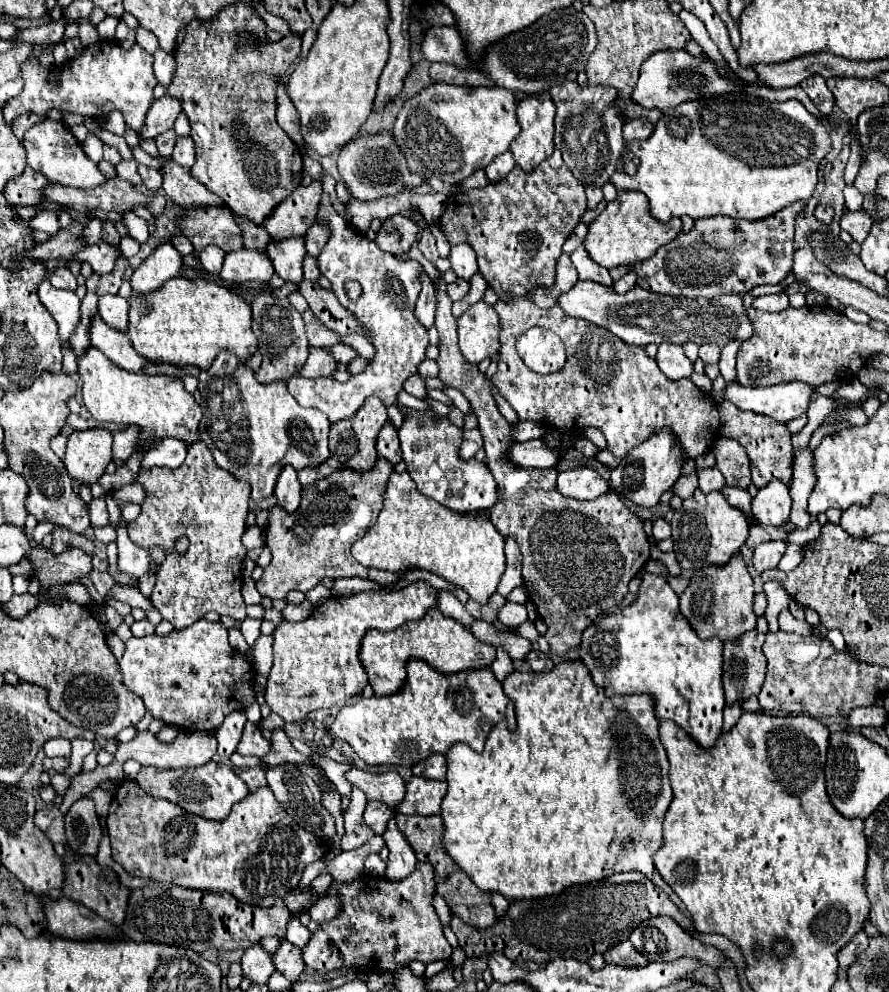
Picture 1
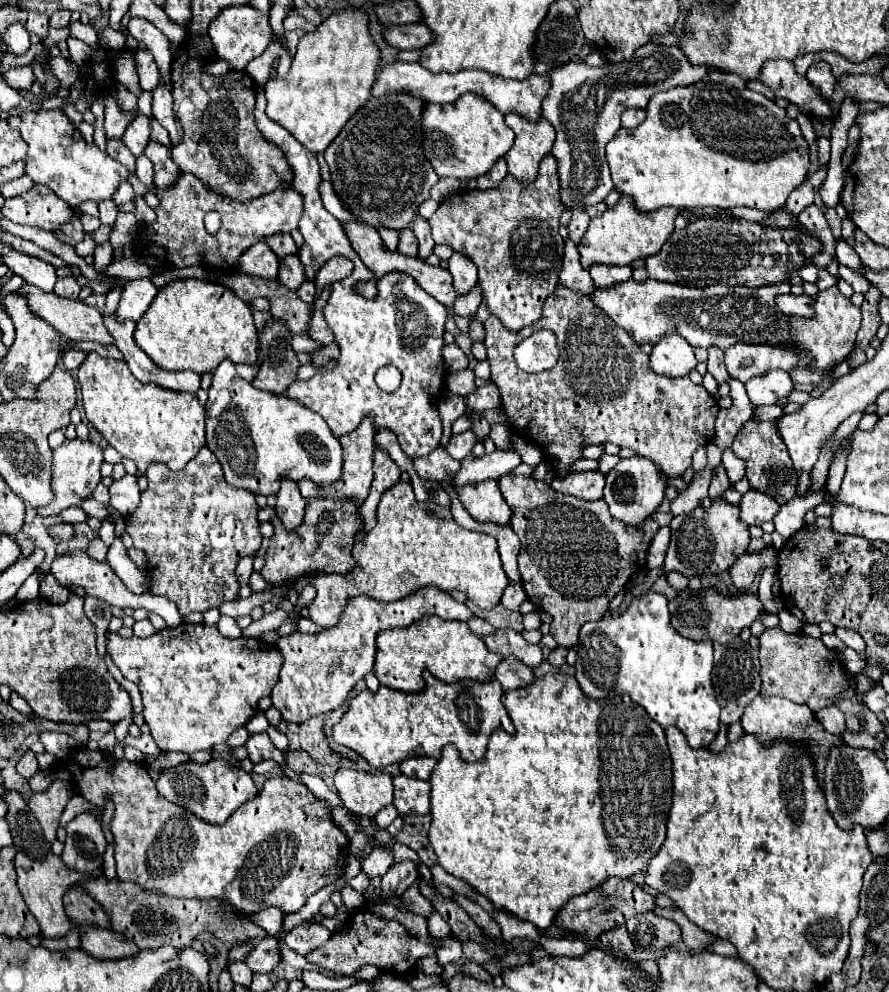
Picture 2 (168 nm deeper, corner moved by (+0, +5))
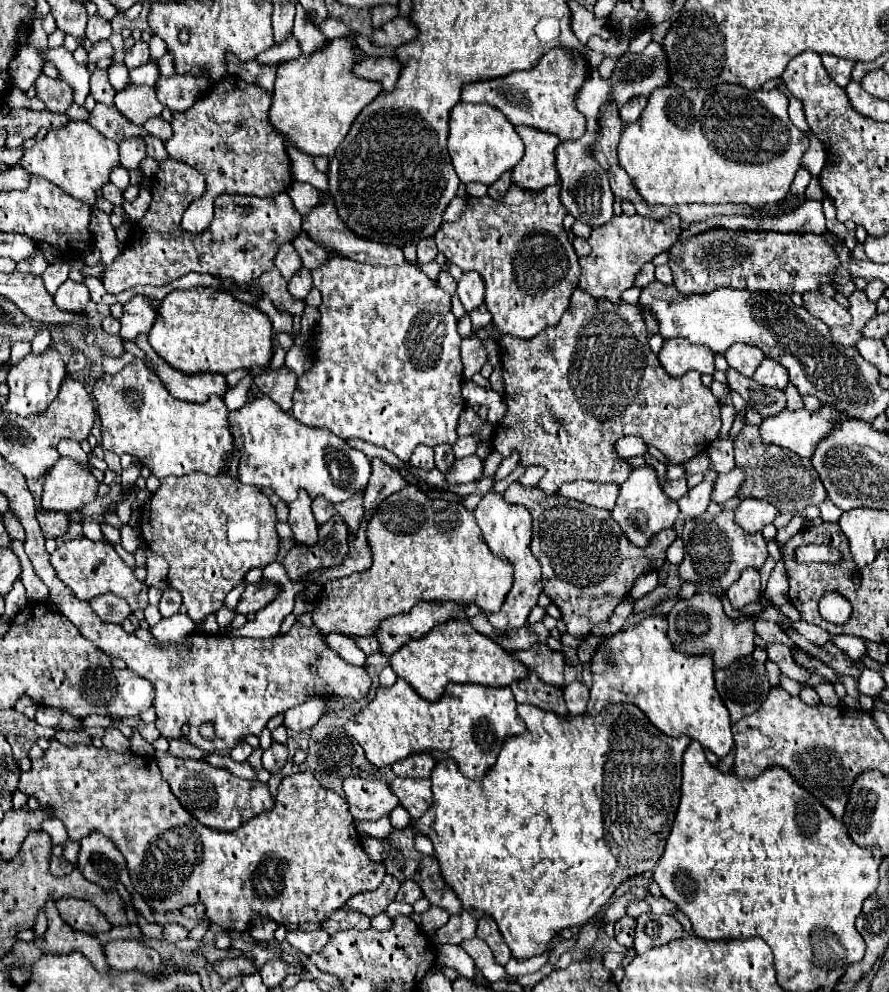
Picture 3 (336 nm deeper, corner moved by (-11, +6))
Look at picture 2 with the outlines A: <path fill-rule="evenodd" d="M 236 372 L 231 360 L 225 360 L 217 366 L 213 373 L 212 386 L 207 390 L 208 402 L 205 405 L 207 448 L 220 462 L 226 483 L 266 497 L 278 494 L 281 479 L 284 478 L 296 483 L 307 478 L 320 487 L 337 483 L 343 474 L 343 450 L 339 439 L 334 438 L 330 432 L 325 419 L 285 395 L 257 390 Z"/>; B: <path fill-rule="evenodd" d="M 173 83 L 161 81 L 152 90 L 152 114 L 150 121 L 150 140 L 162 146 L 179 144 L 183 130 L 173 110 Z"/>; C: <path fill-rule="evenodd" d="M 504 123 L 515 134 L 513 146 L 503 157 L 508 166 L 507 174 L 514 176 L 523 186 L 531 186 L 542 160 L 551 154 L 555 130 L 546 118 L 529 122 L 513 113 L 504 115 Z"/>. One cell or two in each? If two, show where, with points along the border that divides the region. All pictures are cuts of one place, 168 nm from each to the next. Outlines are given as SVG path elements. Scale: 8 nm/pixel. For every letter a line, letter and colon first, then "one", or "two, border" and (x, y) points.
A: one
B: two, border (153, 119), (166, 130), (171, 144)
C: one

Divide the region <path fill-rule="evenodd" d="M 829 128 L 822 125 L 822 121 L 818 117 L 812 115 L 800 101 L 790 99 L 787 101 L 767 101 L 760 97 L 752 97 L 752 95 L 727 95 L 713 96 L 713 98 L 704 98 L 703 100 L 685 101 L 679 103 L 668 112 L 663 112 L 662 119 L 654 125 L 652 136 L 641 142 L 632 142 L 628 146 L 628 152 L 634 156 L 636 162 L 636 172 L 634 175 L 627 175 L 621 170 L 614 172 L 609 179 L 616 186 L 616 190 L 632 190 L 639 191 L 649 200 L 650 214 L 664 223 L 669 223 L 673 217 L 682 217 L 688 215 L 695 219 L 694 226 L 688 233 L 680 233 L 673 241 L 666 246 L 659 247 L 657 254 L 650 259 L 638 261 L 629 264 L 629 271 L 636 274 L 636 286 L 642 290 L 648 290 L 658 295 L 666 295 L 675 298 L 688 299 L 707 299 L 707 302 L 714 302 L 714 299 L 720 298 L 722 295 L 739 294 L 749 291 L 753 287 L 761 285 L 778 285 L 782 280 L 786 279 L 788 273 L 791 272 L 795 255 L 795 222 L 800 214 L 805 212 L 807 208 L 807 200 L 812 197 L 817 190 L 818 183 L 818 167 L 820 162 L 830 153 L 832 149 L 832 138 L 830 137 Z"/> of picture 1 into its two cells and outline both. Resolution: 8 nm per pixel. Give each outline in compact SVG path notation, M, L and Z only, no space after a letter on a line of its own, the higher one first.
M727 95L713 96L713 98L704 98L703 100L685 101L679 103L668 112L663 112L662 119L654 125L652 136L641 142L632 142L628 146L628 152L634 156L636 162L636 172L634 175L627 175L621 170L614 172L609 179L616 186L616 190L632 190L639 191L649 200L650 214L664 223L669 223L673 217L682 217L688 215L692 219L698 220L703 217L715 217L718 215L733 217L734 219L742 219L745 221L759 221L759 219L770 217L774 213L778 213L786 206L790 206L794 201L807 201L817 190L818 183L818 167L820 162L830 153L832 149L832 138L830 137L829 128L822 125L822 121L818 117L812 115L800 101L790 99L787 101L767 101L760 97L752 97L752 95Z
M794 201L778 213L759 221L745 221L733 217L715 216L703 217L694 221L694 226L688 233L680 233L666 246L659 247L657 254L650 259L629 264L629 271L636 274L636 286L658 295L675 298L714 299L722 295L739 294L761 285L778 285L791 272L795 255L795 222L800 214L805 212L807 201Z

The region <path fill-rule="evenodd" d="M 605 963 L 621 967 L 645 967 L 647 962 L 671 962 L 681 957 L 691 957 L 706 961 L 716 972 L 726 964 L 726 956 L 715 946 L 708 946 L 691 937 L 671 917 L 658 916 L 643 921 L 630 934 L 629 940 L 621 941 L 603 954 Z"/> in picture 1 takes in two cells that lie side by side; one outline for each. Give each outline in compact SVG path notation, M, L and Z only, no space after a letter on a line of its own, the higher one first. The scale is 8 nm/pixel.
M658 916L643 921L643 923L634 929L630 934L629 941L632 942L635 949L645 955L647 962L671 962L681 957L691 957L706 961L716 972L726 964L726 956L715 946L708 946L691 937L674 919L671 917Z
M629 940L621 941L603 954L605 963L621 967L645 967L645 955L639 953Z

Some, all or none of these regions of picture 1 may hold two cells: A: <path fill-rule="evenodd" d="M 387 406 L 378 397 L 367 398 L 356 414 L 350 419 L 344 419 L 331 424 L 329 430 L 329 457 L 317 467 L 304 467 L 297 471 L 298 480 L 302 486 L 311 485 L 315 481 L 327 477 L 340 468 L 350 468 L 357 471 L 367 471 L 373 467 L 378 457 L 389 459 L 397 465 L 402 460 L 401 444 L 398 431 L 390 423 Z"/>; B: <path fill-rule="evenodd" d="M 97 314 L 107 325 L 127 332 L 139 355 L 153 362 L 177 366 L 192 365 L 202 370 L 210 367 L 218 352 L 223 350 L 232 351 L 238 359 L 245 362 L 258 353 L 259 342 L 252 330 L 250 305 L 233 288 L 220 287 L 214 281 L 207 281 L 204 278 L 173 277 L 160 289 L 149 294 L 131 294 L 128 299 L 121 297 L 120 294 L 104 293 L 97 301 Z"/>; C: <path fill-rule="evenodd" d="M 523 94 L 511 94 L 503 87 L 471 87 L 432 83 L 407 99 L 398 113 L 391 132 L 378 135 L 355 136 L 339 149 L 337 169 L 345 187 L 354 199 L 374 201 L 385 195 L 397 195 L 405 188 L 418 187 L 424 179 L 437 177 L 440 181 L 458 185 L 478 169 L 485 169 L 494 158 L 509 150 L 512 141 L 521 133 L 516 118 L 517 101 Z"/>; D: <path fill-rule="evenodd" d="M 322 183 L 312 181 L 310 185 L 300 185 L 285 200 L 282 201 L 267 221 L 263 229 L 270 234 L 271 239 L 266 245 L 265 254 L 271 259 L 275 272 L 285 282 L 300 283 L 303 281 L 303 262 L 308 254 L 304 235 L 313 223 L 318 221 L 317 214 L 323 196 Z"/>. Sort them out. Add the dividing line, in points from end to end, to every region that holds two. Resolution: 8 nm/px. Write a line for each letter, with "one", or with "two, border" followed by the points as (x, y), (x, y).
A: two, border (387, 421), (381, 427), (376, 437), (375, 451), (378, 456)
B: two, border (127, 299), (128, 321), (125, 330)
C: two, border (391, 131), (393, 141), (403, 154), (407, 169), (423, 179)
D: two, border (303, 236), (287, 237), (271, 237)

